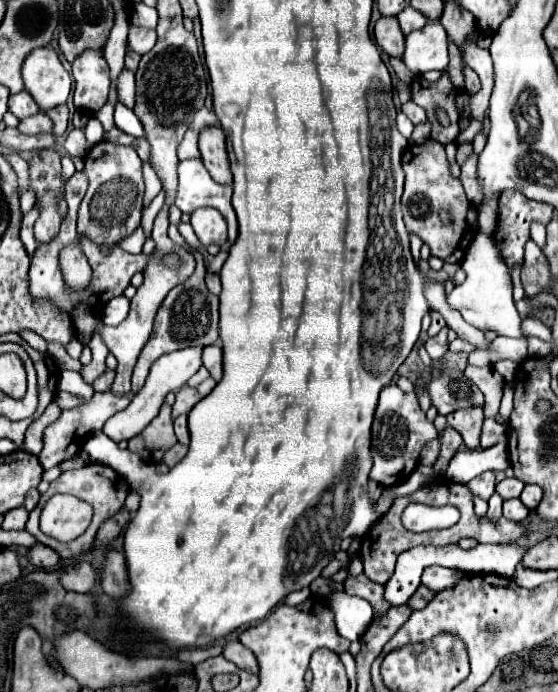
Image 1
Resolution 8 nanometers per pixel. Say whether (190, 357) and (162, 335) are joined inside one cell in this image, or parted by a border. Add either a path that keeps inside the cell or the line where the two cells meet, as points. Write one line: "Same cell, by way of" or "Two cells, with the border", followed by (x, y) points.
Two cells, with the border (131, 395), (138, 394), (144, 388), (144, 383), (149, 375), (151, 366), (163, 354), (190, 347), (204, 347)

